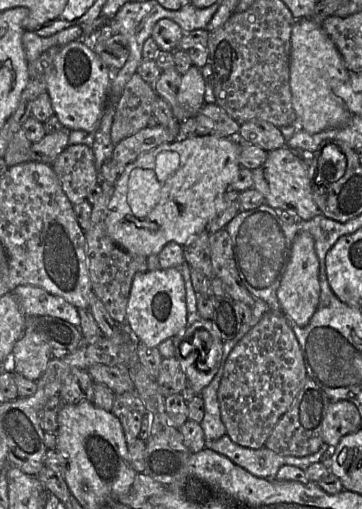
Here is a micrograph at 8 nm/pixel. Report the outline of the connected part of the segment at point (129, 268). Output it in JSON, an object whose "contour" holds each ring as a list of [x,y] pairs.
{"contour":[[[101,181],[101,195],[92,205],[90,225],[85,230],[86,264],[93,293],[101,300],[107,312],[118,323],[126,323],[126,308],[134,276],[148,271],[146,257],[130,253],[116,245],[107,233],[106,217],[114,185]]]}

